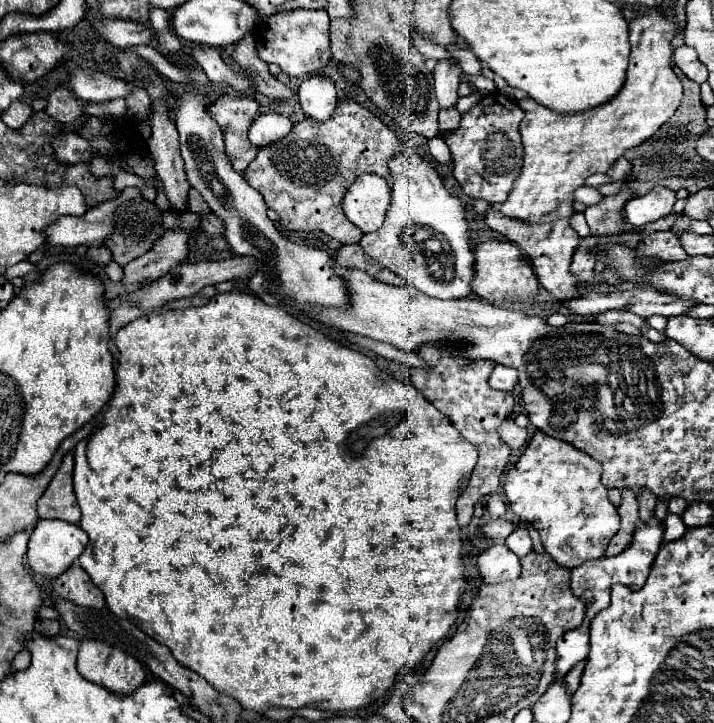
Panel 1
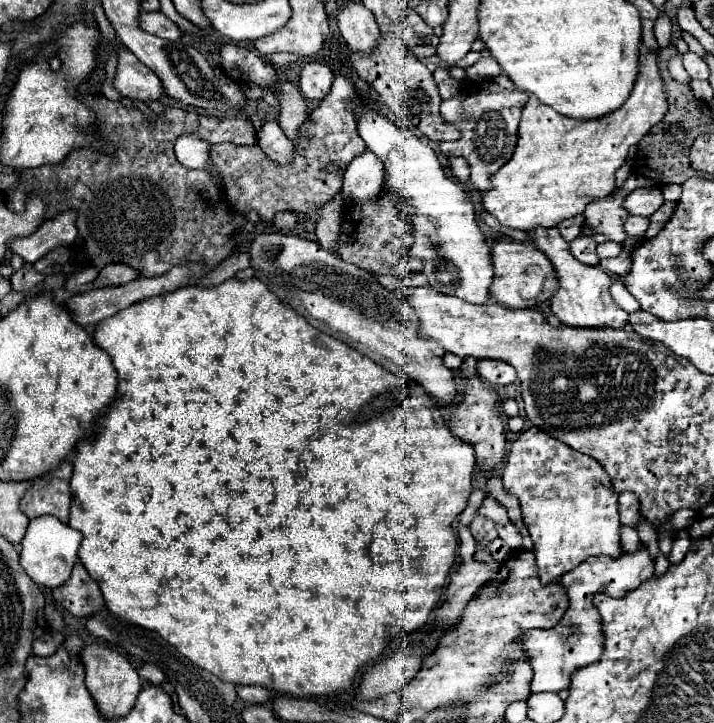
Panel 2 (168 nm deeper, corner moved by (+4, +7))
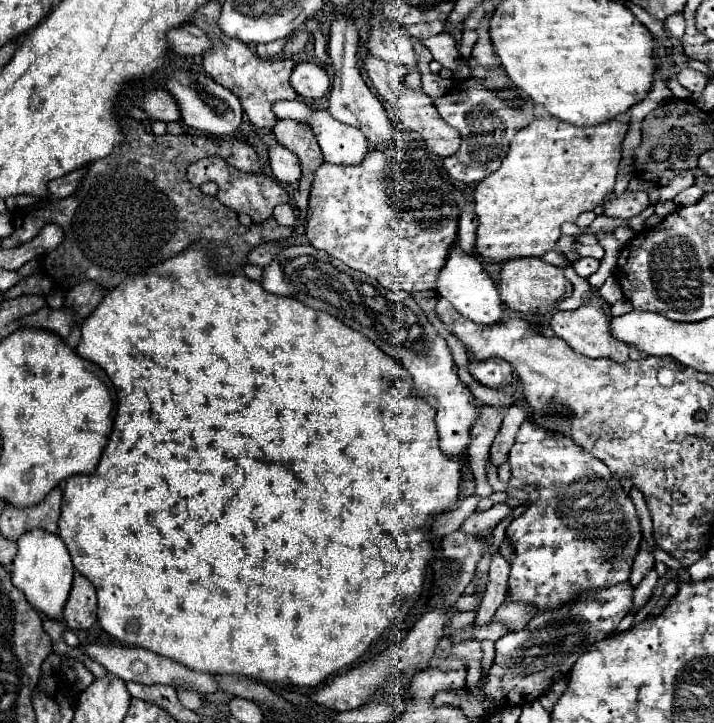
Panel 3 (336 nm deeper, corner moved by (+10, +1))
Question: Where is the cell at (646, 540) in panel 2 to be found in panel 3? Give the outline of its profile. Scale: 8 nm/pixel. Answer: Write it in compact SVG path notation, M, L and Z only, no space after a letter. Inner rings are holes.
M649 569L647 575L641 579L641 583L635 587L635 593L633 593L633 611L635 611L635 607L641 609L645 605L645 601L649 599L649 595L651 595L657 579L659 579L657 577L657 571L655 569Z

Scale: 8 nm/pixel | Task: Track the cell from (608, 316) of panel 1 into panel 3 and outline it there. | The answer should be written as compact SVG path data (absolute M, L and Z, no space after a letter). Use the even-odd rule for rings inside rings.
M591 289L587 293L587 303L583 303L575 311L555 311L549 325L555 331L555 335L561 337L563 341L567 341L567 345L575 353L581 353L587 357L611 357L615 361L625 363L629 359L629 349L625 343L613 339L613 333L609 329L613 315L609 311L611 311L611 305L599 295L597 289Z

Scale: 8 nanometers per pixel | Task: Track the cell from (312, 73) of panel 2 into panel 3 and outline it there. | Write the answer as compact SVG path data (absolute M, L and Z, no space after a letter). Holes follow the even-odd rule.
M299 63L291 73L291 87L305 99L321 99L329 85L331 81L325 69L315 63Z

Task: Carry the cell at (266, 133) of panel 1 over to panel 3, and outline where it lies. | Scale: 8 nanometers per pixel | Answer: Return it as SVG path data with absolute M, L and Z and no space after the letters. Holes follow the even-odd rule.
M275 145L269 149L269 165L271 165L271 173L277 177L279 183L293 185L301 177L297 155L285 149L283 145Z

